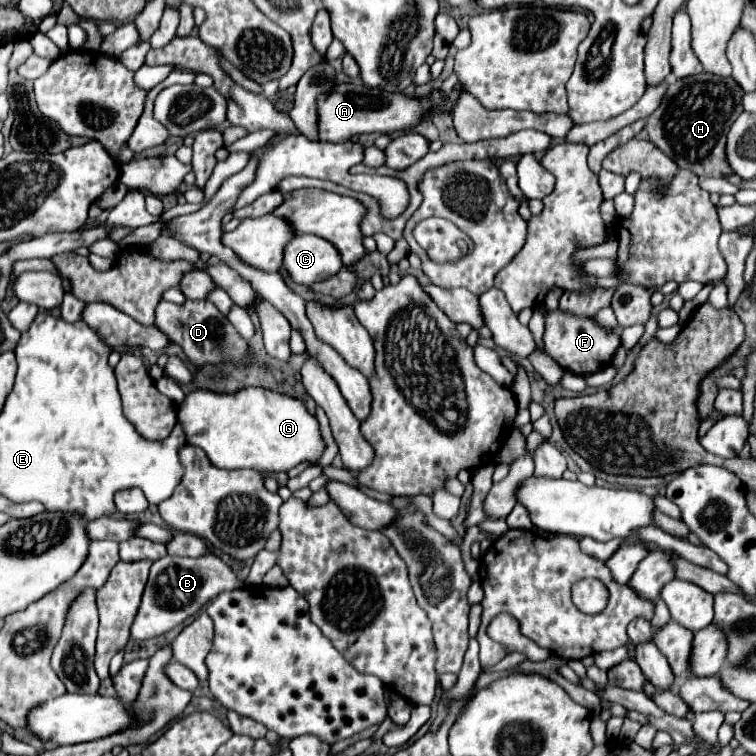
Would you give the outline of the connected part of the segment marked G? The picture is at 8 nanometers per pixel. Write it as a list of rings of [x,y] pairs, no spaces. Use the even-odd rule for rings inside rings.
[[[243,387],[235,393],[215,393],[209,389],[195,389],[179,403],[177,421],[181,423],[187,445],[195,445],[205,451],[207,459],[219,469],[257,469],[261,473],[289,471],[301,461],[319,461],[323,453],[323,439],[319,433],[319,423],[307,413],[299,399],[275,393],[263,387]]]

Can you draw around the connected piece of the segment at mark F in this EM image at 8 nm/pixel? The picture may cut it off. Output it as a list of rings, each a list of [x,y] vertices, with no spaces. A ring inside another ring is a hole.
[[[547,311],[545,333],[543,333],[545,353],[553,357],[565,371],[575,375],[591,375],[607,367],[621,345],[621,327],[609,331],[597,319],[587,319],[579,315],[567,315],[567,311]]]

